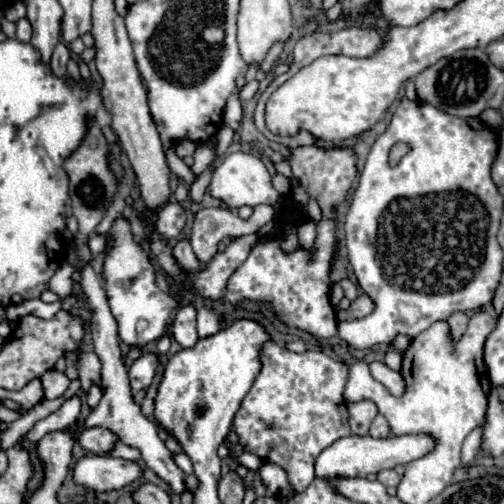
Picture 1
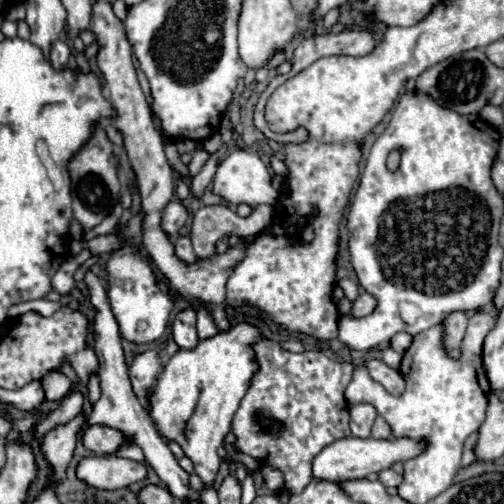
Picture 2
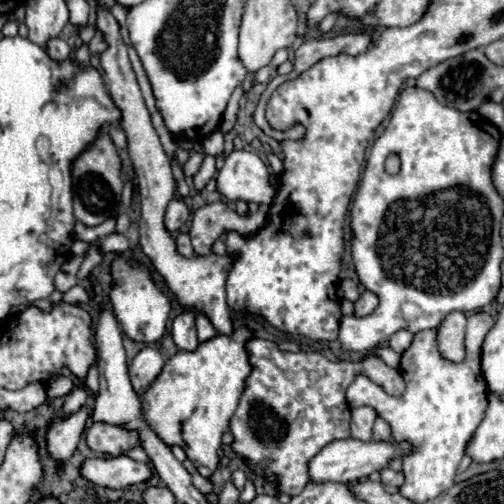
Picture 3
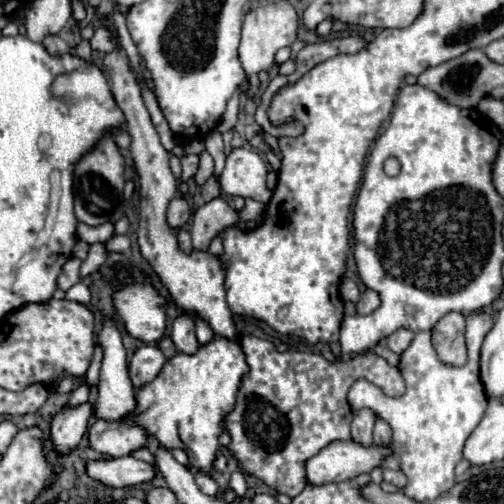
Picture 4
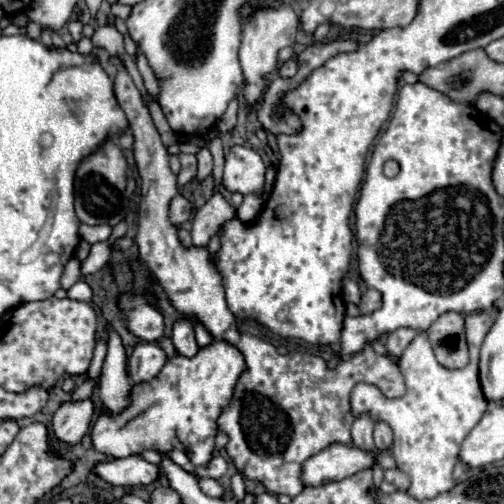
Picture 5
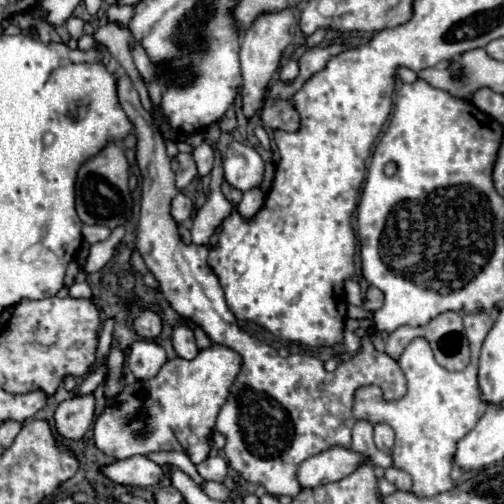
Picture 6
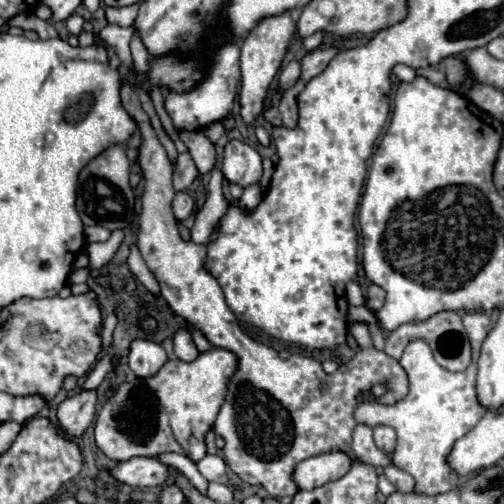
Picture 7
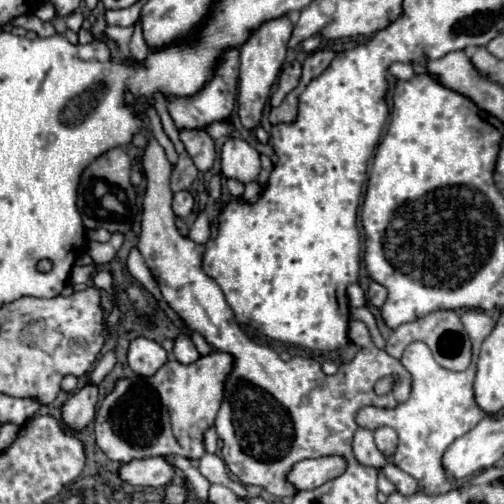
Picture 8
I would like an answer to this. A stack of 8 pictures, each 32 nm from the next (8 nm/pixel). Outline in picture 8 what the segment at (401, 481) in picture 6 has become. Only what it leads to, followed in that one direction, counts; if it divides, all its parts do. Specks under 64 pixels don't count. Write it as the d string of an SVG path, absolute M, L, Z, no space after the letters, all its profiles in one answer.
M392 462L386 464L386 466L382 468L382 472L384 472L384 476L396 486L396 490L398 490L400 494L416 494L416 492L418 492L418 482L416 482L412 476L408 476L406 472L402 472L400 468L396 468Z

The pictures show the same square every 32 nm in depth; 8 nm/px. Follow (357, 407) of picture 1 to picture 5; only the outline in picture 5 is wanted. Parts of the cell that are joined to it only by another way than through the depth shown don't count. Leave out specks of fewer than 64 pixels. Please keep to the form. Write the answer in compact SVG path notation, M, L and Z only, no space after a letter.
M368 412L356 416L352 424L352 444L364 450L376 450L372 442L372 430L374 430L374 420L368 416Z

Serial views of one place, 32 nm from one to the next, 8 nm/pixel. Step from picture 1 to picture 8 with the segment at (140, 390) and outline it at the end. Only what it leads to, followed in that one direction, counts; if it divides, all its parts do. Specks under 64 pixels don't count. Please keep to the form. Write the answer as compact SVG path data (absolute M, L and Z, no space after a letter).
M136 338L130 342L128 366L138 376L152 376L166 364L166 350L148 338Z

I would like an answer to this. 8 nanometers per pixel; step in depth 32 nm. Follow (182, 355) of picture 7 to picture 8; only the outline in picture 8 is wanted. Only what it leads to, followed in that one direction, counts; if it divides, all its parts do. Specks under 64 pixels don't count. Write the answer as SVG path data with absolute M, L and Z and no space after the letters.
M180 334L180 336L174 340L174 354L176 354L176 358L178 358L182 364L192 364L192 362L196 362L196 360L200 358L196 346L192 344L190 336L186 336L186 334Z

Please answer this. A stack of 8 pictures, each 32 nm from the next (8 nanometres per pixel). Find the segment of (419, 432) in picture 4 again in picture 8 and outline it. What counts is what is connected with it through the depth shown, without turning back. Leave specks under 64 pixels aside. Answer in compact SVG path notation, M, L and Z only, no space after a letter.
M466 310L462 314L462 324L466 326L466 332L472 342L472 364L464 372L452 372L442 368L434 360L430 348L424 342L412 342L400 358L402 366L412 376L412 396L406 402L398 404L396 408L364 406L362 410L356 412L356 424L362 428L376 430L380 426L390 426L396 430L398 448L396 454L392 456L392 464L414 476L420 484L420 492L424 494L444 494L452 490L452 484L442 466L442 454L456 438L470 432L484 418L482 408L474 400L472 384L476 376L476 360L480 344L492 332L494 322L486 312Z

